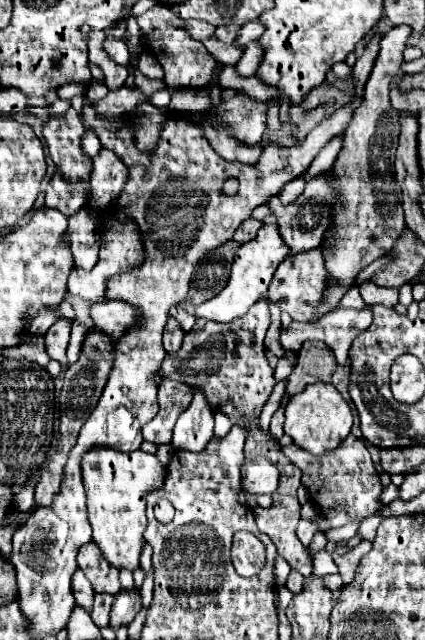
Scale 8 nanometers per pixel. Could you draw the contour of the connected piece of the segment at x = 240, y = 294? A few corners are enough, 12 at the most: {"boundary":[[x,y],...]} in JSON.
{"boundary":[[277,226],[235,252],[227,286],[195,318],[229,324],[267,294],[287,256]]}

